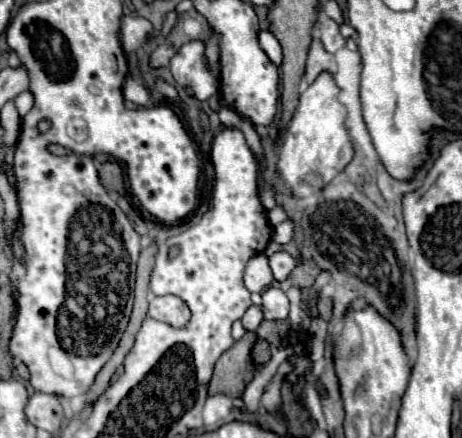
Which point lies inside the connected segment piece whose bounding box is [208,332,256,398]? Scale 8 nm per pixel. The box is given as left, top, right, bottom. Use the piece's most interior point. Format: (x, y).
(232, 372)

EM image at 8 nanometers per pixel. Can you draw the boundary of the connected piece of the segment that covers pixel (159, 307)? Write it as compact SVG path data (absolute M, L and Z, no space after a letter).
M176 296L152 298L148 314L174 328L184 328L184 324L188 324L188 320L190 320L190 310L188 310L186 302Z

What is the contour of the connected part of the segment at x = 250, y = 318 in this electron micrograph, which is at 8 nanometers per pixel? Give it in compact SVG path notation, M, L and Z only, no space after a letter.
M250 306L248 312L246 312L244 318L242 318L244 330L256 330L256 328L260 326L262 318L264 318L264 316L262 316L262 308L260 308L260 306Z

